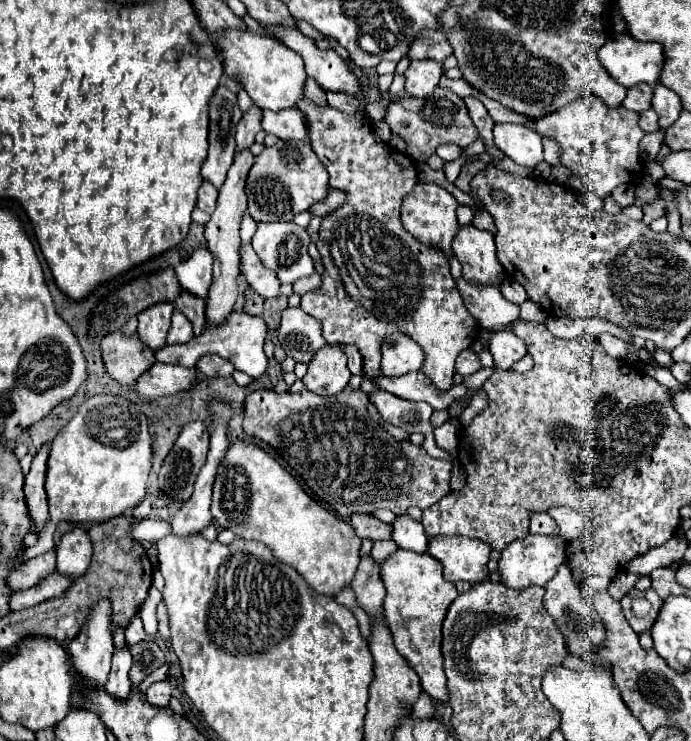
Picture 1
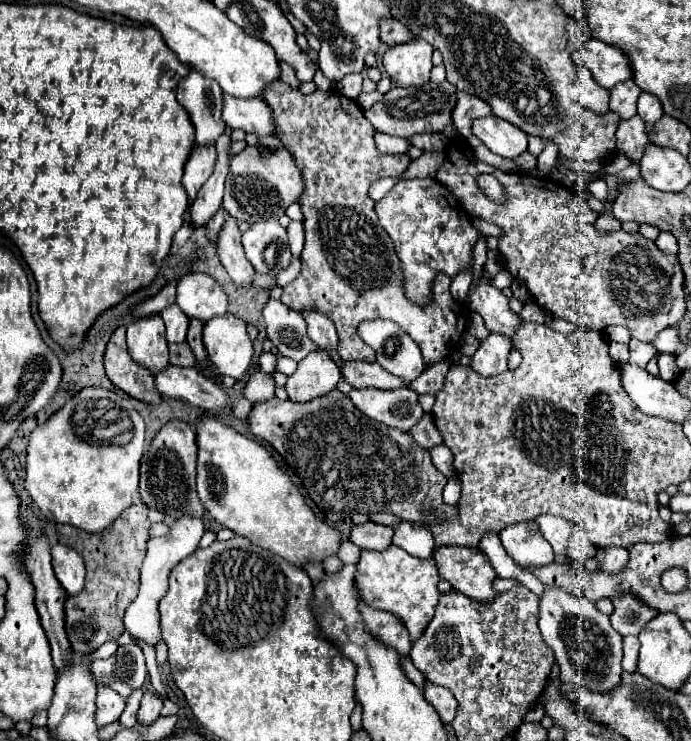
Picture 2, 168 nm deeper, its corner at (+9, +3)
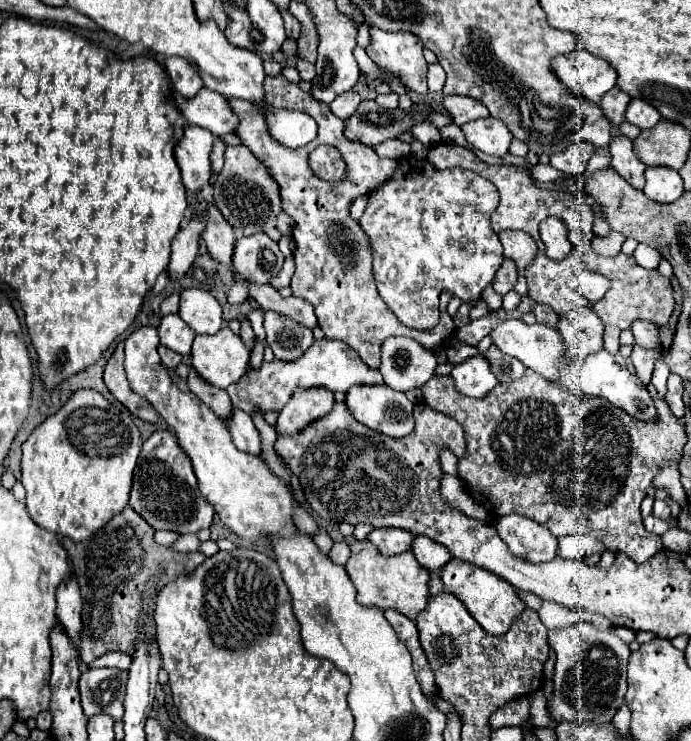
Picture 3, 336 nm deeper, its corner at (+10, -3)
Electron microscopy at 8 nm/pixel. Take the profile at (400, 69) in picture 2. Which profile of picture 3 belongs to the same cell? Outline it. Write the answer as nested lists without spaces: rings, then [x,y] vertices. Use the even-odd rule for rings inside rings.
[[[370,28],[370,44],[366,46],[366,54],[380,68],[398,74],[408,90],[424,96],[428,94],[428,64],[422,50],[422,40],[410,32],[384,32],[380,28]]]

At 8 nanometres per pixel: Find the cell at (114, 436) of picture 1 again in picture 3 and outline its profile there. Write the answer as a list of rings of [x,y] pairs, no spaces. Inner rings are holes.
[[[78,390],[70,396],[70,400],[54,414],[54,416],[48,416],[30,436],[28,440],[22,444],[22,484],[26,488],[26,506],[28,506],[28,512],[32,516],[32,520],[50,530],[50,532],[56,532],[56,534],[62,534],[62,536],[68,536],[72,540],[84,540],[88,536],[92,536],[96,530],[100,530],[102,526],[106,526],[116,514],[120,514],[126,506],[128,506],[128,498],[130,498],[130,486],[132,486],[132,470],[136,466],[136,460],[138,460],[138,454],[140,454],[140,432],[136,428],[136,424],[132,422],[132,414],[124,408],[124,406],[114,406],[110,404],[102,394],[98,394],[96,390]]]

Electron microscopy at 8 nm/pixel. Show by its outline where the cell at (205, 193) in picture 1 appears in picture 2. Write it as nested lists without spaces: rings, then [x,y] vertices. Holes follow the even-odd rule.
[[[195,146],[187,164],[185,164],[185,174],[181,180],[185,190],[187,190],[189,202],[193,202],[197,198],[197,192],[211,176],[213,166],[215,166],[215,146],[211,146],[211,148]]]

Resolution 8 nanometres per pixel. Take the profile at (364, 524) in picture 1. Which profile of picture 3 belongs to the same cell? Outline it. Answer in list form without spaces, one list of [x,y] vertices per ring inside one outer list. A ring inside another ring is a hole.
[[[372,530],[372,534],[368,536],[370,542],[374,542],[374,546],[386,554],[386,556],[394,556],[400,552],[410,550],[412,542],[414,542],[414,534],[406,534],[406,530]]]

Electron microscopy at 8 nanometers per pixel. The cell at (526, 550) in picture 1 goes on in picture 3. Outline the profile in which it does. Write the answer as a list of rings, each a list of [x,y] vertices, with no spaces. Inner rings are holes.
[[[508,514],[496,518],[494,528],[498,536],[504,540],[508,550],[528,562],[548,562],[556,558],[558,540],[556,536],[542,524],[520,516]]]

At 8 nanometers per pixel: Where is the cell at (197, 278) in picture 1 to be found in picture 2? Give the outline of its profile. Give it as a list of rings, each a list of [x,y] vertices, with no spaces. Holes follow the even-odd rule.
[[[187,272],[177,282],[177,306],[201,322],[227,312],[227,296],[219,284],[203,272]]]

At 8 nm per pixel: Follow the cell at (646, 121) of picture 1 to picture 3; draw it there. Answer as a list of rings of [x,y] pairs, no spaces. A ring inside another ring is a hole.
[[[618,136],[610,142],[610,154],[612,154],[612,168],[636,190],[644,188],[644,170],[642,162],[634,158],[634,146],[630,138]]]

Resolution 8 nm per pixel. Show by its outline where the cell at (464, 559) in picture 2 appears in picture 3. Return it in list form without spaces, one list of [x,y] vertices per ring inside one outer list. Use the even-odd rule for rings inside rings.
[[[454,560],[450,562],[450,566],[446,566],[446,570],[442,570],[440,574],[444,586],[448,592],[456,594],[456,598],[460,598],[464,602],[464,606],[468,608],[468,612],[476,618],[476,622],[494,636],[502,636],[510,630],[512,622],[528,608],[516,594],[516,588],[512,584],[508,584],[506,580],[502,580],[500,576],[474,566],[470,562],[462,562],[462,560]]]

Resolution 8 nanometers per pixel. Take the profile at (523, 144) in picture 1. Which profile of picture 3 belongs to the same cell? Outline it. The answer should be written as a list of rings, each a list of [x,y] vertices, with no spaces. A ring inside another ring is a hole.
[[[494,118],[472,120],[472,122],[462,124],[462,132],[466,140],[480,152],[486,152],[492,156],[508,154],[512,134],[502,120],[494,120]]]

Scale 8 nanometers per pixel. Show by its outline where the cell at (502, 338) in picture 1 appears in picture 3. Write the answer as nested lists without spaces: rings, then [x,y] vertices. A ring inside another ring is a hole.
[[[480,354],[468,358],[462,364],[456,364],[450,376],[454,376],[456,390],[472,398],[484,398],[498,384],[496,376],[490,370],[490,364]]]

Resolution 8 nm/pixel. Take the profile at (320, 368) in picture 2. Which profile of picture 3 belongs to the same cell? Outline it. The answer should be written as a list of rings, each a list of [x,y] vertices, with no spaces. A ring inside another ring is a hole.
[[[300,390],[282,408],[274,430],[278,436],[296,436],[308,424],[326,416],[334,406],[334,396],[330,390]]]

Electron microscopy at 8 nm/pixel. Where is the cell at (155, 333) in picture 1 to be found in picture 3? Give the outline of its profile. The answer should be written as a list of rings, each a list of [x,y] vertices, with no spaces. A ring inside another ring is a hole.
[[[138,328],[126,338],[124,344],[124,368],[130,388],[148,400],[150,406],[174,430],[178,446],[192,462],[200,492],[214,506],[220,522],[238,538],[252,542],[258,538],[270,538],[270,534],[290,536],[294,532],[294,498],[290,490],[278,476],[270,472],[262,458],[240,452],[234,446],[228,428],[218,422],[218,418],[214,418],[214,412],[190,392],[186,380],[180,378],[174,370],[162,366],[158,356],[158,330]]]

